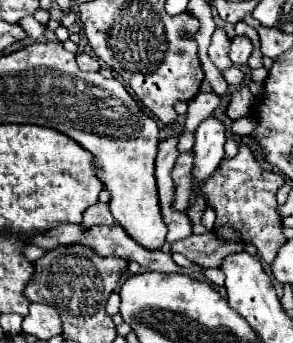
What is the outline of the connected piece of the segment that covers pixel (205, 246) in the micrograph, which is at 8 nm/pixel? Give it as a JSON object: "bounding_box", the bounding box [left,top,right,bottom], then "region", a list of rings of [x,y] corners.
{"bounding_box":[171,232,245,268],"region":[[[205,232],[201,236],[189,236],[185,240],[179,240],[171,244],[173,252],[185,254],[193,264],[205,268],[219,268],[219,262],[227,258],[227,254],[237,254],[245,250],[245,244],[237,242],[223,242],[217,240],[213,232]]]}

